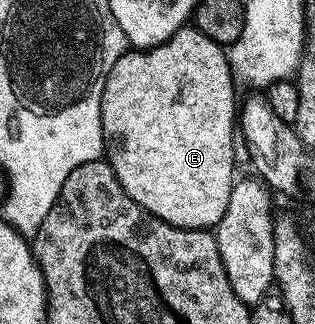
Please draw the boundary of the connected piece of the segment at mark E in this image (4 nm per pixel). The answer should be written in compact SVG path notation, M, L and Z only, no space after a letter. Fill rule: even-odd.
M185 25L179 31L173 33L162 45L147 49L129 49L125 51L118 61L114 61L114 69L104 78L104 92L102 93L102 137L104 138L104 155L106 161L114 169L122 189L142 209L146 209L154 217L166 221L175 227L185 227L186 229L215 228L216 224L222 221L222 213L226 213L226 205L230 205L230 193L236 171L236 147L232 144L232 135L238 131L238 95L236 99L236 87L232 74L232 64L228 61L228 51L223 46L199 31L194 25Z

